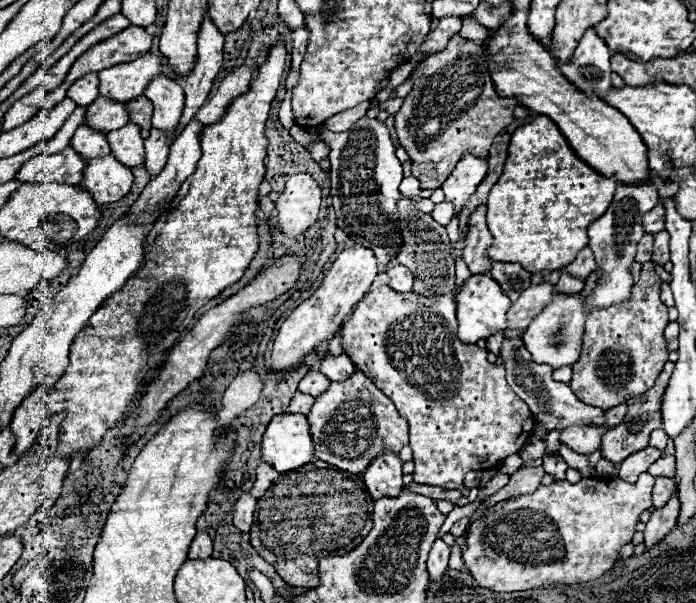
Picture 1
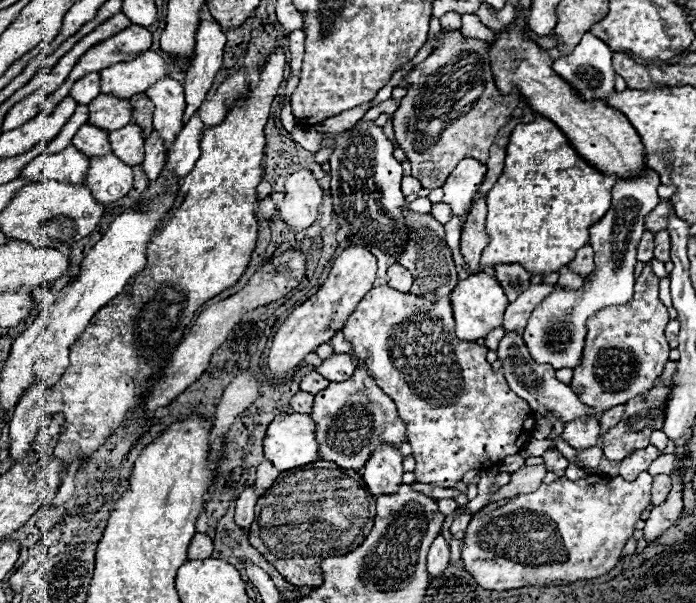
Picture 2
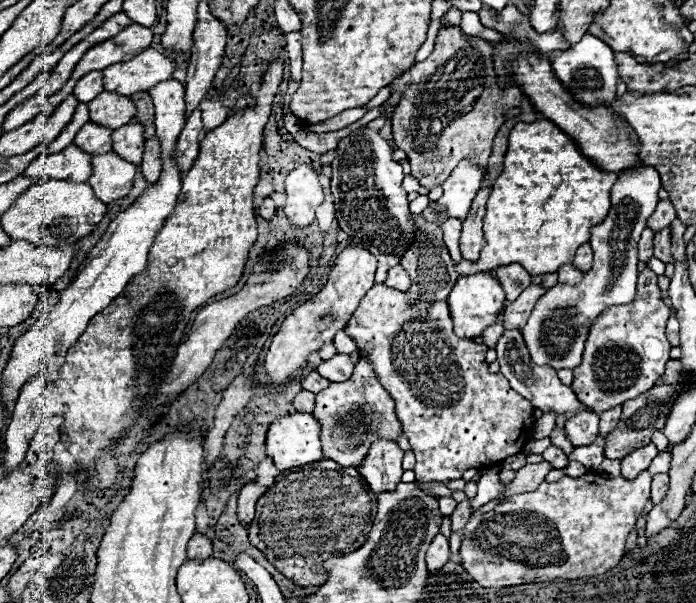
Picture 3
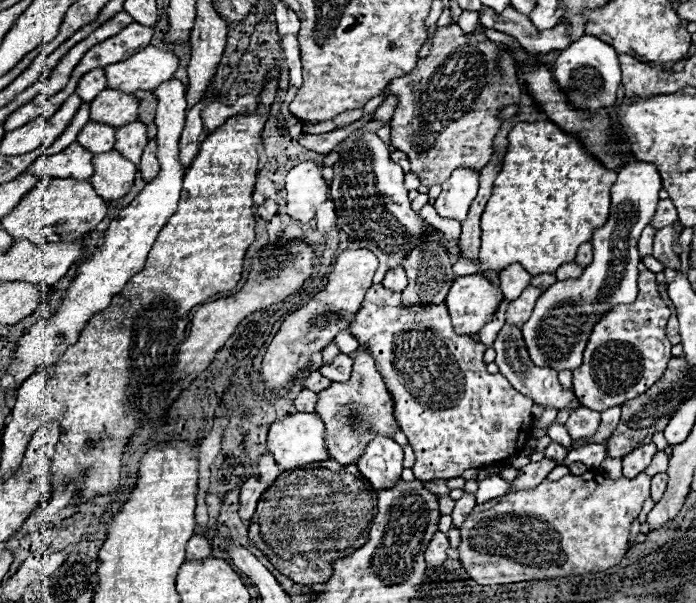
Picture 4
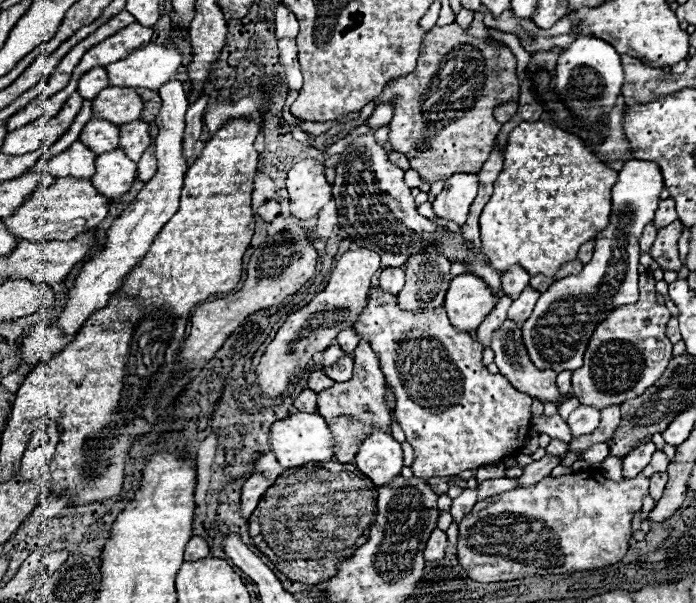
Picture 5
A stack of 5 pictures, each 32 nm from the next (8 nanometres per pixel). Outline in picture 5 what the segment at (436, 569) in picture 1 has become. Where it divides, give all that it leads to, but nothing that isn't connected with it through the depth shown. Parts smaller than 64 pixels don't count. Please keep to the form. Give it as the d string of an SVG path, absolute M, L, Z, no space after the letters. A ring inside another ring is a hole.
M432 530L432 536L428 538L428 544L424 548L424 556L430 562L436 562L440 558L444 558L444 550L446 550L446 534L442 530Z

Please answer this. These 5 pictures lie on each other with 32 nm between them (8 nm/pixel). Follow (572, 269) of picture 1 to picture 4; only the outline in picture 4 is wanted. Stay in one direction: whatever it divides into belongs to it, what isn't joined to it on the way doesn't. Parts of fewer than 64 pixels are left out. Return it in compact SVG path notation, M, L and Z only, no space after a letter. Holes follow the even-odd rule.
M584 242L584 244L578 248L576 262L578 262L582 268L586 268L586 266L592 262L592 242Z

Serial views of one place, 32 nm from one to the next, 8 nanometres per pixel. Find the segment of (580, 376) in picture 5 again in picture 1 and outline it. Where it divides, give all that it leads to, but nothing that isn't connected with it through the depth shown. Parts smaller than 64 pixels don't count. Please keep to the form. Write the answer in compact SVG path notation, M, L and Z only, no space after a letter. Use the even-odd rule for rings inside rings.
M652 262L642 264L640 280L632 288L630 300L622 304L612 304L608 308L592 310L586 318L584 326L584 340L582 340L582 354L576 362L574 376L570 380L570 388L584 400L584 404L592 404L596 408L612 408L612 404L622 404L634 396L648 392L654 386L654 380L662 372L664 364L668 362L668 346L664 340L664 328L668 324L668 308L660 302L660 278L652 270Z

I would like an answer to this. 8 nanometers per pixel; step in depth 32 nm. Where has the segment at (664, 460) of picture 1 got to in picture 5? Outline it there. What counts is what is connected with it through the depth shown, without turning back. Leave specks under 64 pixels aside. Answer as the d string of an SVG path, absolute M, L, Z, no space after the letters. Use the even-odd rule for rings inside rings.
M658 450L658 452L652 456L650 464L642 470L642 474L652 476L654 472L666 472L666 468L668 468L668 458L664 456L664 452L662 452L662 450Z

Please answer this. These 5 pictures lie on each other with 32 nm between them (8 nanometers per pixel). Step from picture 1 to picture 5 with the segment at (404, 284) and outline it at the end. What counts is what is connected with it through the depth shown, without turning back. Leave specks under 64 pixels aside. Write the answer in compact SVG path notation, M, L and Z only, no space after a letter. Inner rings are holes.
M384 268L380 272L380 288L388 294L398 294L404 286L404 270L402 268Z

